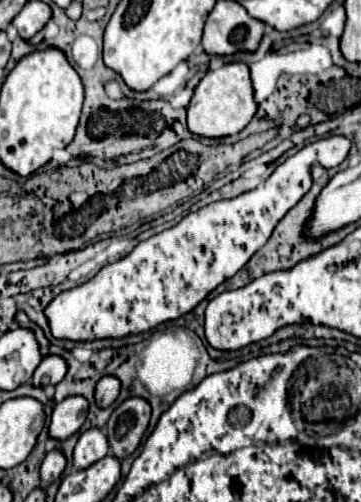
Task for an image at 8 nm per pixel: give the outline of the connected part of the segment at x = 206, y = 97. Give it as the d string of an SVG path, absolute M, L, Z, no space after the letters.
M234 61L216 71L208 71L198 83L188 105L188 129L198 137L228 137L240 133L254 117L258 105L254 103L254 89L248 65Z

